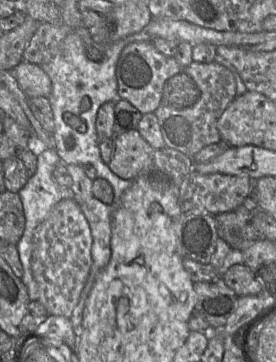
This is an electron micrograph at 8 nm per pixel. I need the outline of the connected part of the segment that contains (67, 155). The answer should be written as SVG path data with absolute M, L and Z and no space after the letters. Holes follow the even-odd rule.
M82 26L64 39L59 54L50 62L39 65L52 82L52 91L48 100L54 117L55 150L61 158L61 162L66 165L93 165L97 176L107 180L112 186L114 203L119 202L121 195L131 186L132 181L118 177L102 160L96 131L97 113L102 104L121 99L118 97L116 66L123 49L132 42L152 40L153 38L143 30L118 42L104 45L102 59L93 61L87 57L86 48L93 46L94 41L88 28ZM79 36L83 38L82 42Z

